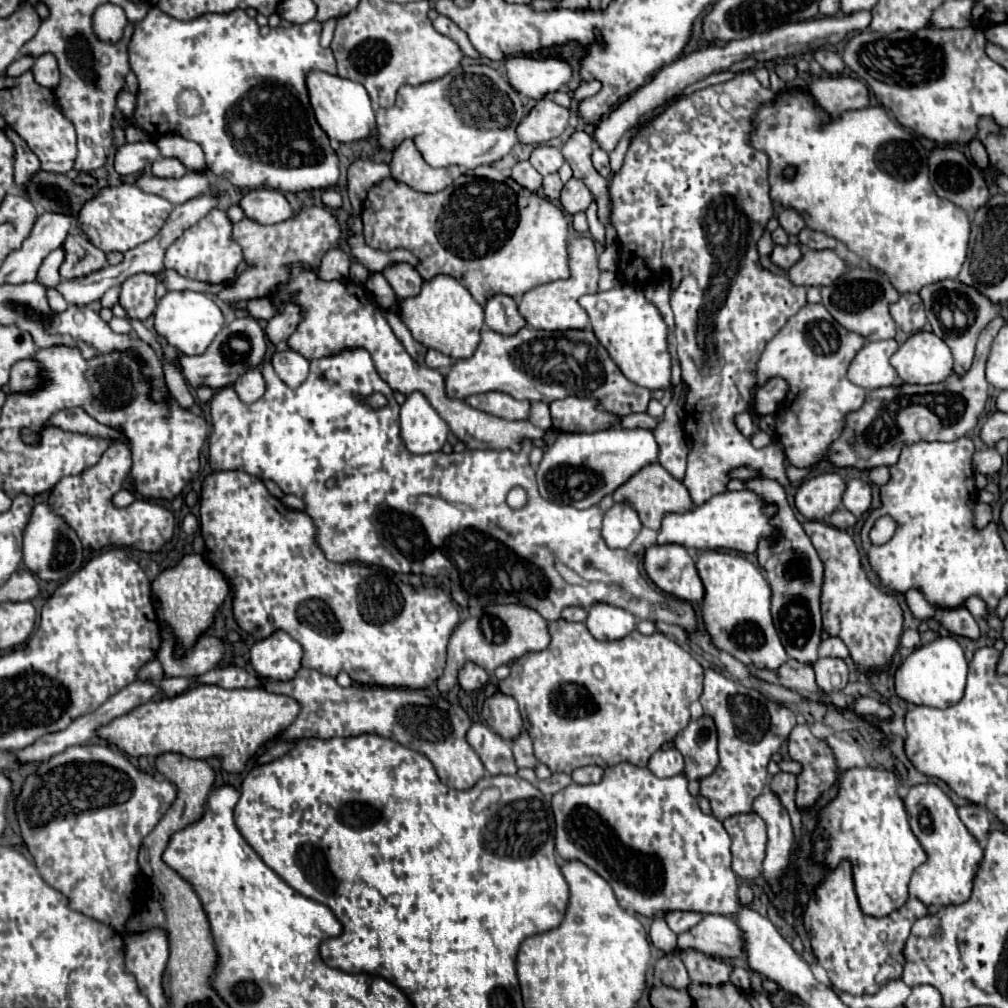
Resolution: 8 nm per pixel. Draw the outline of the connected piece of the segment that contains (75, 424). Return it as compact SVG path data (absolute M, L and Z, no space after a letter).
M66 409L62 413L54 413L54 417L50 417L50 425L58 425L60 429L86 433L86 435L94 435L94 437L114 437L114 439L126 441L118 431L114 431L106 425L100 425L90 415L86 415L82 409Z

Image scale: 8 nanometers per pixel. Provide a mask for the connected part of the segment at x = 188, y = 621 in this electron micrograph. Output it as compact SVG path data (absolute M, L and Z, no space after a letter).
M186 555L174 569L162 571L152 581L152 595L160 599L160 619L168 621L174 635L180 639L178 655L182 655L186 649L194 645L198 635L202 635L216 613L216 609L224 603L226 595L230 593L226 577L218 573L214 567L210 567L200 555Z

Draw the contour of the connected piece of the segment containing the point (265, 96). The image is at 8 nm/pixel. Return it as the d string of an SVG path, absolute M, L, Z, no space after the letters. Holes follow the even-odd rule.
M152 7L148 11L148 15L140 23L134 23L134 33L132 33L132 39L128 43L130 67L136 73L138 83L140 83L140 89L138 89L138 95L136 95L138 97L136 127L142 127L142 131L146 131L148 137L152 137L156 133L158 135L176 133L176 135L182 135L182 137L198 143L202 147L204 155L206 155L208 169L214 175L228 179L238 189L268 187L268 189L278 189L278 191L308 191L308 189L332 187L338 181L338 157L336 157L334 149L330 147L330 141L328 141L326 133L320 129L320 125L314 119L314 111L310 107L308 91L306 91L306 83L304 83L306 73L312 71L312 69L322 69L322 71L336 73L336 61L334 61L332 51L320 47L320 31L322 31L322 25L318 21L308 21L304 25L290 25L290 27L280 25L276 29L270 29L270 33L266 37L262 37L260 31L258 31L258 23L252 17L248 17L242 9L234 9L230 13L206 13L206 15L200 15L200 17L192 19L192 21L180 21L180 19L174 19L174 17L166 15L158 7ZM184 89L194 89L202 97L202 111L198 115L194 115L194 117L186 117L178 109L178 95Z

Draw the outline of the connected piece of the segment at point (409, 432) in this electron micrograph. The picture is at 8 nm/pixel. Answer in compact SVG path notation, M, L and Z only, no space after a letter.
M414 391L400 411L400 433L406 449L414 455L440 451L448 439L448 425L428 399Z

